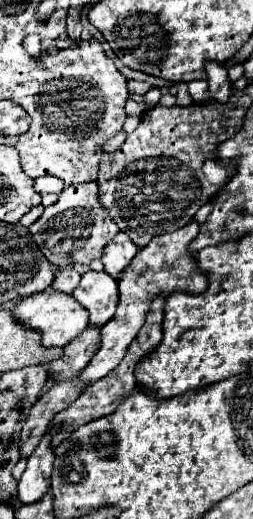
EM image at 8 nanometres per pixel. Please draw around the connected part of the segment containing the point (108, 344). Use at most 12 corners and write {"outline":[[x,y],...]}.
{"outline":[[199,223],[143,247],[119,283],[119,307],[81,371],[93,383],[119,365],[157,293],[201,293],[189,243]]}

